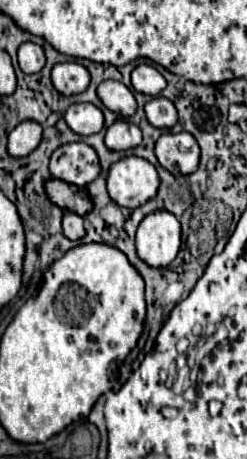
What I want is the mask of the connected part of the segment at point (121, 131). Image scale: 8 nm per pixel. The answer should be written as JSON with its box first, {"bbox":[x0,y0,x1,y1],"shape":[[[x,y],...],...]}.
{"bbox":[105,119,141,151],"shape":[[[117,119],[113,125],[107,127],[105,133],[105,145],[113,151],[125,151],[133,149],[141,143],[141,129],[125,119]]]}

